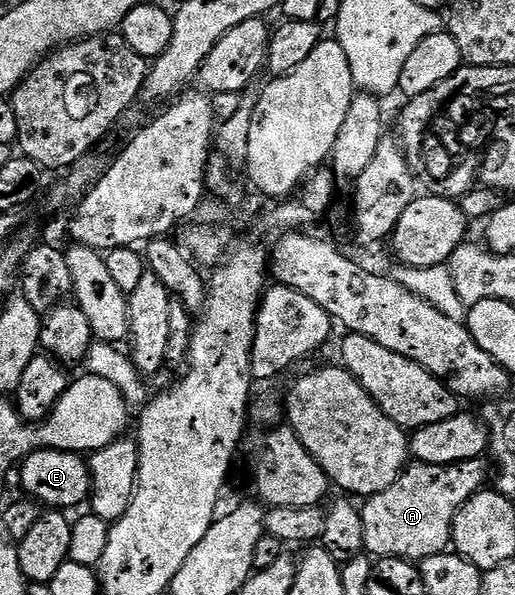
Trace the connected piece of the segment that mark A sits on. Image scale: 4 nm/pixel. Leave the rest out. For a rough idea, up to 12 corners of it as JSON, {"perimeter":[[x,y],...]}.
{"perimeter":[[485,458],[413,462],[361,508],[365,552],[420,562],[491,480]]}

